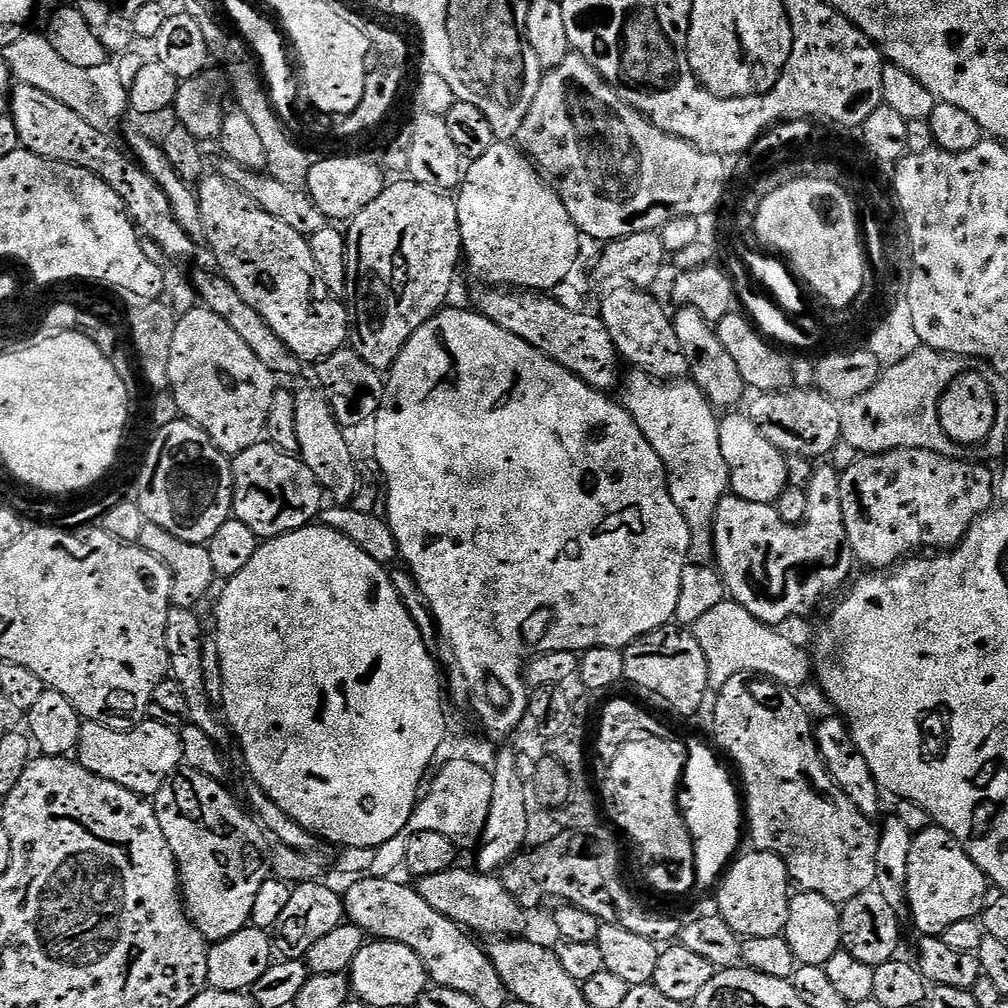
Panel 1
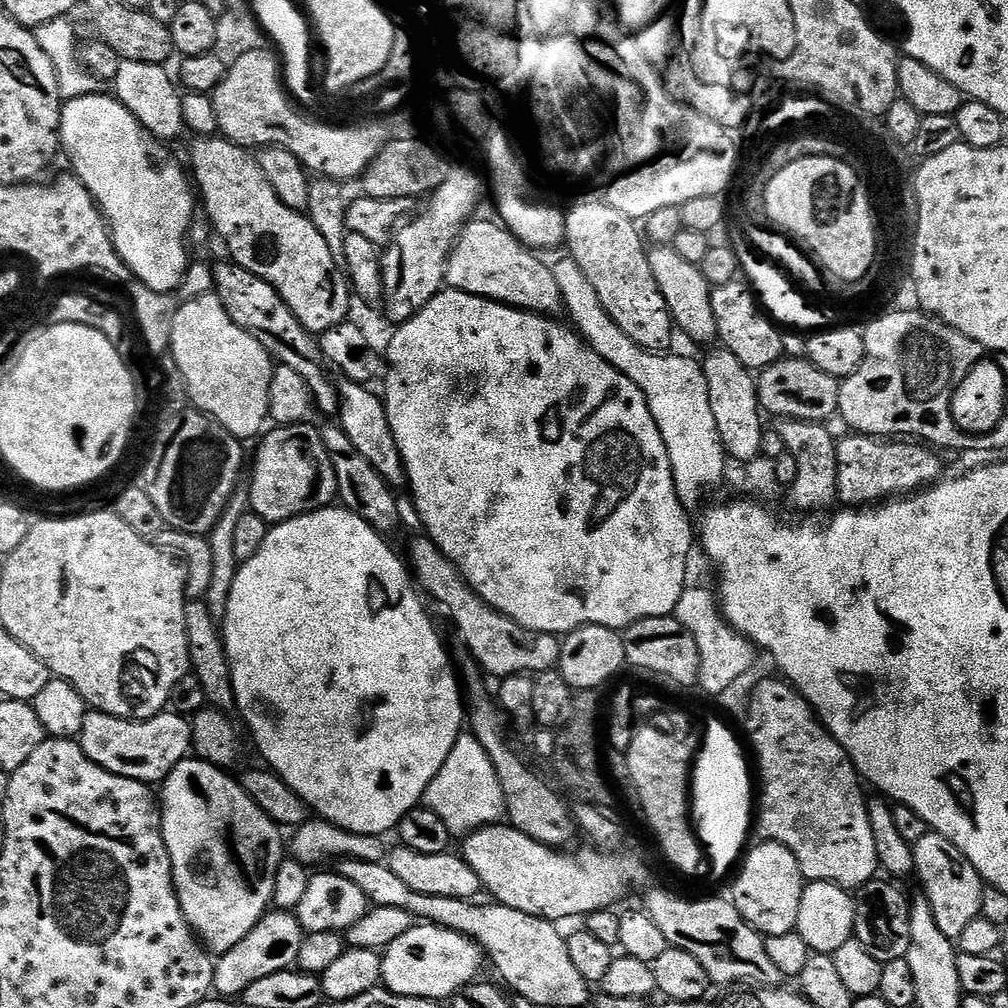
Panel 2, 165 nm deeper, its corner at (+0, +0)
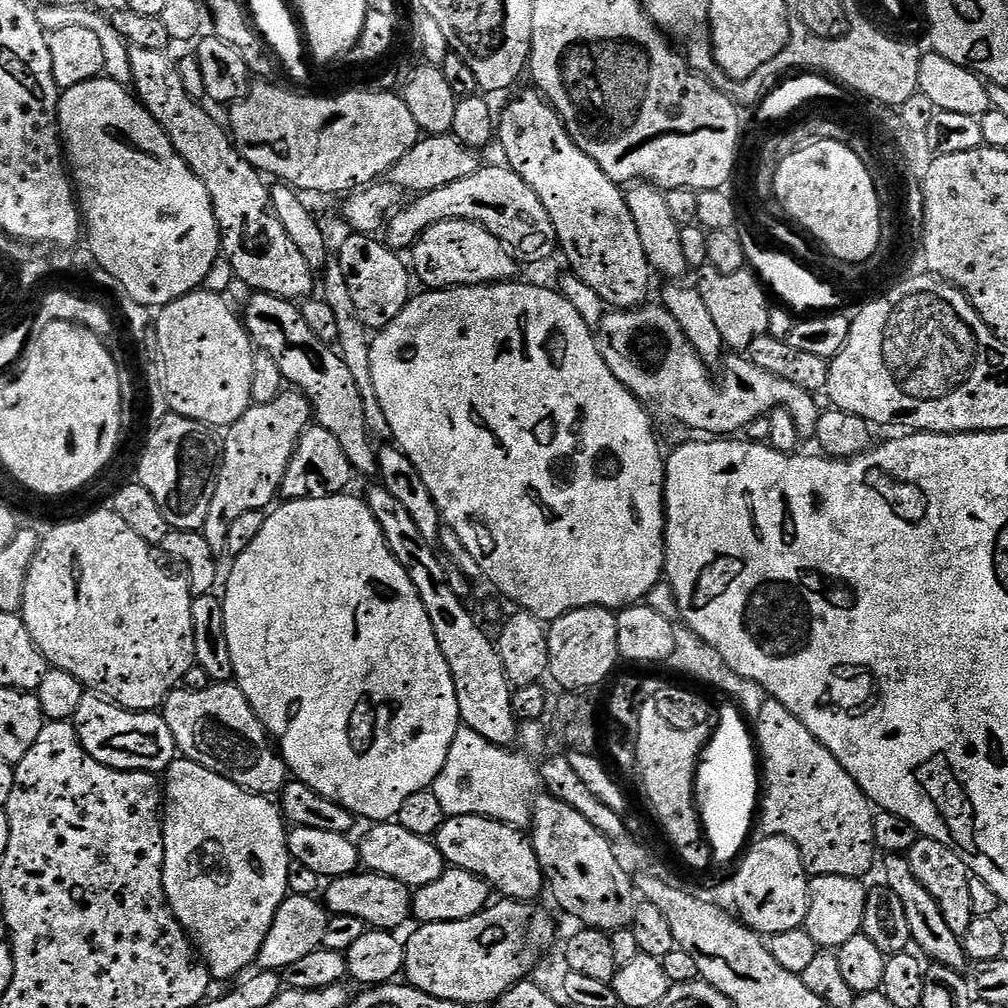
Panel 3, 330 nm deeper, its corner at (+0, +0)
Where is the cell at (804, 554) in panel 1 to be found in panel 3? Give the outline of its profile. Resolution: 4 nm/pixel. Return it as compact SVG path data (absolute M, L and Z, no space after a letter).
M652 303L609 311L598 325L598 343L606 366L639 400L657 404L672 419L712 438L731 437L776 408L788 408L801 437L815 433L822 408L816 405L817 397L813 393L758 366L744 354L732 354L723 361L724 381L715 384L708 373L709 365L696 353L674 314L663 303Z

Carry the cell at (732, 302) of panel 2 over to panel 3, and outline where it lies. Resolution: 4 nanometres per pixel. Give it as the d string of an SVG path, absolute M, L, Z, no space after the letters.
M707 263L699 269L698 276L701 276L701 280L698 281L700 292L714 317L714 322L718 325L718 334L722 334L729 349L746 350L752 345L754 338L769 331L768 323L772 320L771 314L768 313L769 293L755 271L724 274L722 270Z

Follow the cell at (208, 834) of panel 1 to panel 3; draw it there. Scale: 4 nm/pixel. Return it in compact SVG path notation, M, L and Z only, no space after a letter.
M173 760L166 769L162 787L164 892L168 895L168 905L184 931L191 936L213 981L235 981L256 964L276 911L289 895L288 875L294 861L289 855L286 821L281 809L277 805L275 808L269 797L238 786L222 774L202 766L199 760Z

